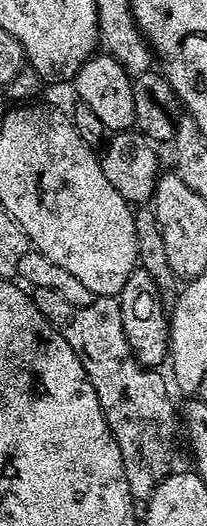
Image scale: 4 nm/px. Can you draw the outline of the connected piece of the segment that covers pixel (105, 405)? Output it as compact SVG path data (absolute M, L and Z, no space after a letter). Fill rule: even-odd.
M32 288L30 295L34 306L38 306L54 330L58 330L58 334L70 342L70 350L78 354L78 362L82 362L86 378L90 378L90 386L94 386L94 394L98 394L102 414L114 434L114 442L118 442L118 450L122 450L122 470L126 470L126 482L130 486L132 499L136 502L147 501L152 491L174 468L172 447L176 444L176 432L178 436L178 408L172 405L172 396L168 393L169 381L164 381L157 369L144 368L138 358L134 358L130 342L126 342L126 332L122 330L122 312L117 297L98 296L92 299L90 306L70 306L70 302L66 302L66 298L55 290Z

